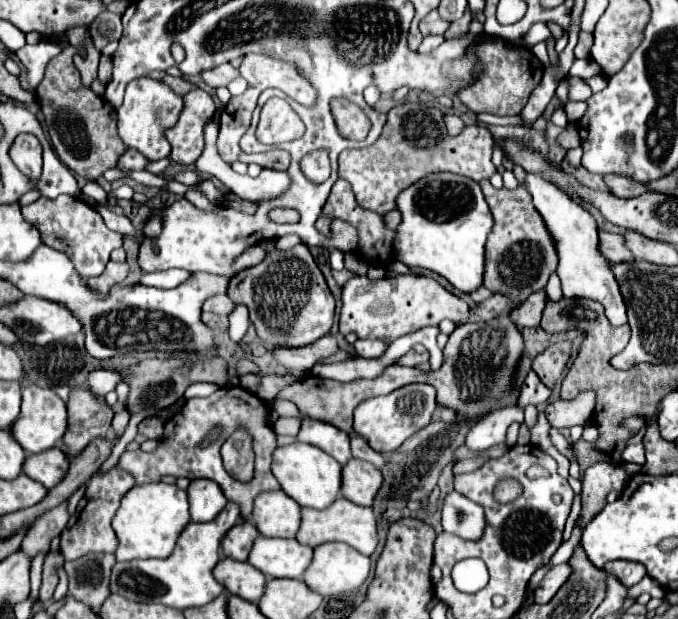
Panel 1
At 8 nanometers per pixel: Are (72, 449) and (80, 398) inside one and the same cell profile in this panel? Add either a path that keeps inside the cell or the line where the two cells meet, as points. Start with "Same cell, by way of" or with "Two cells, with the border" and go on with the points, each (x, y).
Same cell, by way of (77, 424)

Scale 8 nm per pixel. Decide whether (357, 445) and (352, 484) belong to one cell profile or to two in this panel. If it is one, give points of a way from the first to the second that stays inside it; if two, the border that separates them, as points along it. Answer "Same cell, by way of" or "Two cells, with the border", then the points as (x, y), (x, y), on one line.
Two cells, with the border (353, 458), (368, 461), (370, 464), (375, 465), (375, 467), (380, 468)

